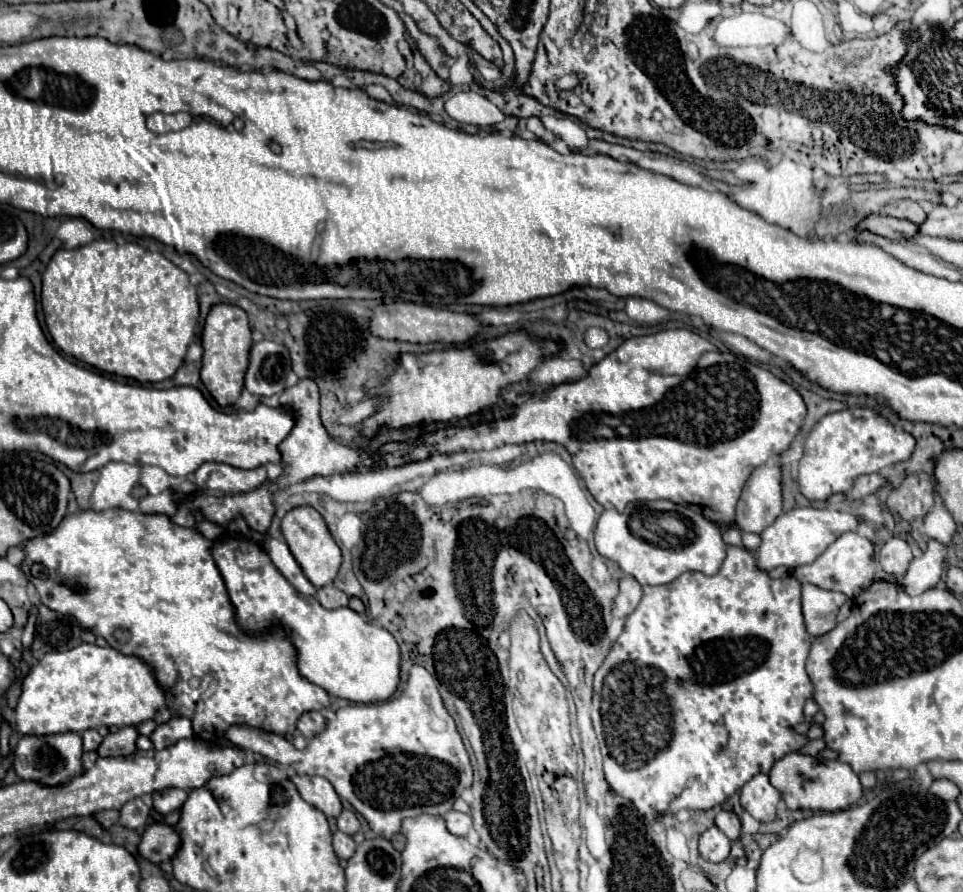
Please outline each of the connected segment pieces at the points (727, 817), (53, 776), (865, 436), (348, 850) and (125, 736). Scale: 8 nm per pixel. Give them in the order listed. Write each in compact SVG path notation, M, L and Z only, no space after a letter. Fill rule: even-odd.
M721 810L715 816L715 826L729 838L729 840L737 840L741 836L741 822L739 816L733 810Z
M75 732L47 734L47 736L27 734L27 736L21 736L15 748L13 768L21 780L39 782L43 786L61 786L73 780L75 776L83 774L81 756L83 756L83 744L81 744L81 736Z
M845 408L827 414L809 432L805 450L807 452L799 462L799 490L807 500L827 500L837 492L851 490L859 476L907 460L915 450L915 438L909 432L895 428L873 408Z
M335 832L333 834L333 848L335 848L335 854L339 856L339 858L343 858L343 860L349 860L351 856L353 856L353 852L355 852L355 848L357 848L357 844L353 842L353 838L349 836L349 834L345 834L345 832Z
M125 726L123 730L115 732L115 734L107 734L103 744L99 746L99 756L129 756L137 750L135 742L137 742L137 728L135 726Z

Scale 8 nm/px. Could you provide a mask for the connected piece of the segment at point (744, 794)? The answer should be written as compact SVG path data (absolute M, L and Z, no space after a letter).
M765 774L753 776L741 788L739 796L741 796L741 806L759 822L775 820L775 812L777 812L781 794L771 786L771 782Z

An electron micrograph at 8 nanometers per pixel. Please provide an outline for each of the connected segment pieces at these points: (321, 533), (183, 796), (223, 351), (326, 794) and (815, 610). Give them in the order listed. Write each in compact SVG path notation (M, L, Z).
M297 506L285 514L285 518L281 522L281 532L285 536L285 542L291 550L291 554L297 558L297 564L301 566L301 570L305 570L305 576L309 578L309 582L315 588L331 584L341 566L341 550L335 544L333 536L329 534L329 528L327 528L323 516L311 506Z
M169 788L169 790L161 790L157 794L153 794L153 806L159 814L171 814L173 810L179 810L185 800L187 800L187 792L181 788Z
M215 304L205 320L203 334L201 334L201 346L203 346L203 366L201 366L201 380L211 392L211 396L217 400L219 406L231 406L239 400L243 390L243 378L249 362L249 350L251 350L251 328L247 322L245 310L233 304Z
M299 774L291 776L291 780L297 786L301 798L305 802L309 802L311 806L319 808L325 816L341 814L341 810L343 810L341 800L329 780L319 778L319 776L299 776Z
M803 584L803 616L811 638L821 638L837 626L837 612L847 600L845 594Z

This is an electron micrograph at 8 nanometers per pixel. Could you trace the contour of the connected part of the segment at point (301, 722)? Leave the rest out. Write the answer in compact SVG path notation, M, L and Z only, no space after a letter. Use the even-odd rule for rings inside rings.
M303 712L297 720L297 728L305 734L305 736L315 736L319 734L321 730L325 730L325 718L319 714L319 712Z

